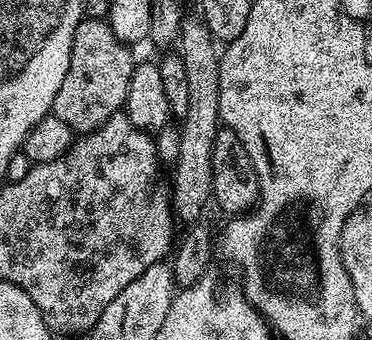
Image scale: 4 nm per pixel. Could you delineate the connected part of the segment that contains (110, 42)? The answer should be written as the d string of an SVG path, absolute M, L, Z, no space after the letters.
M84 17L73 32L73 48L69 56L69 72L57 88L51 109L76 135L96 130L105 120L124 109L129 80L137 65L131 59L128 43L120 40L102 18Z

